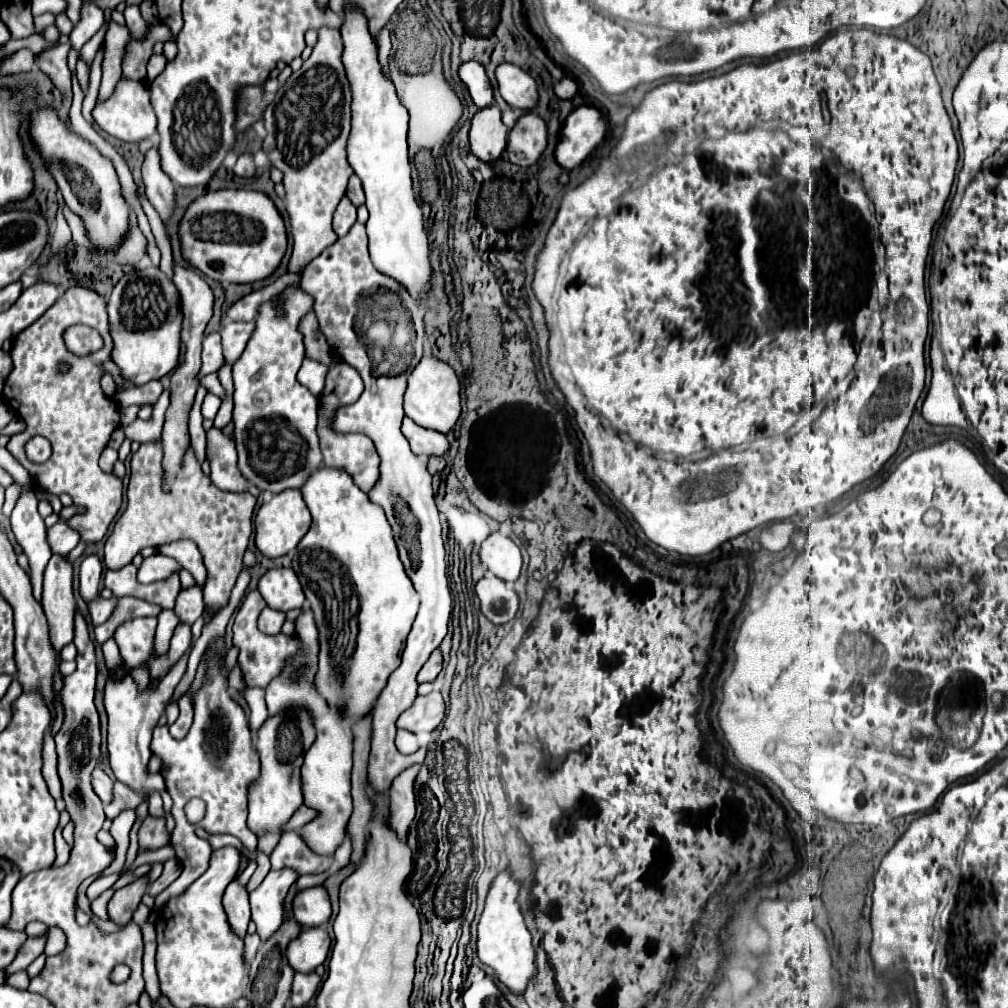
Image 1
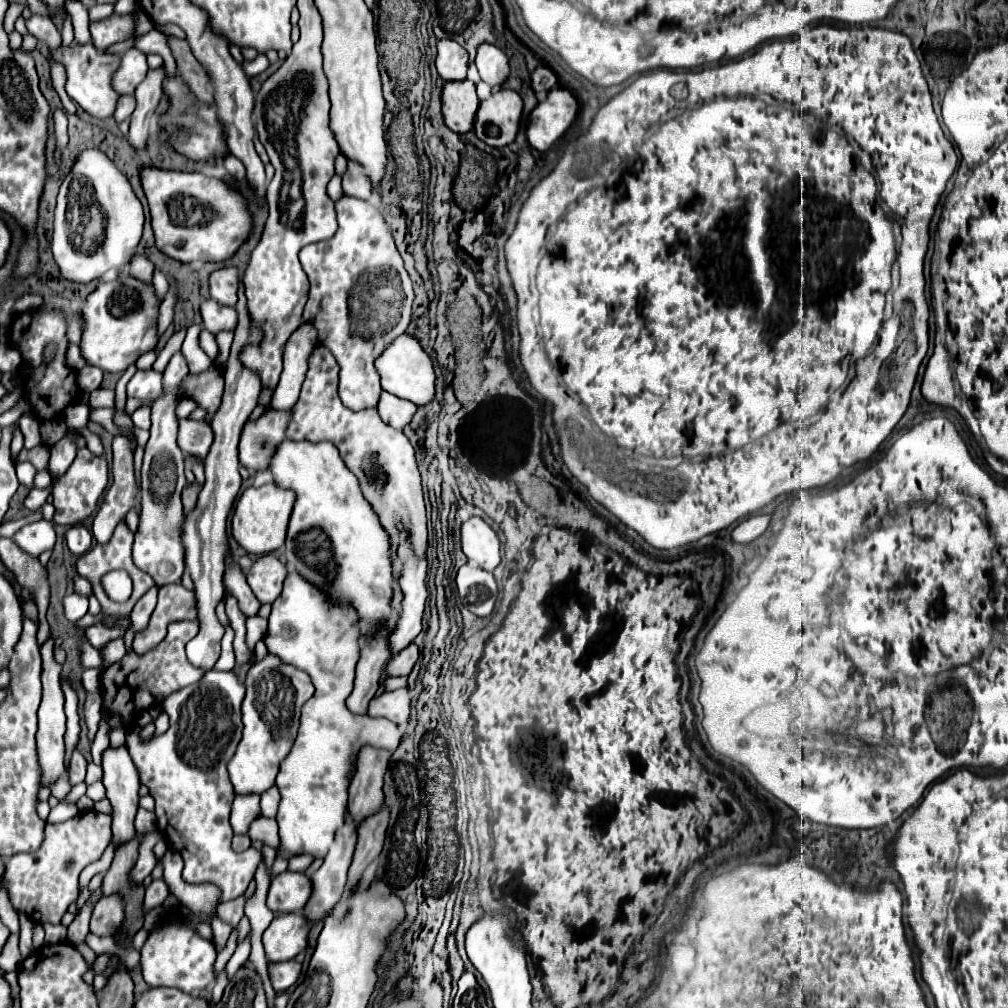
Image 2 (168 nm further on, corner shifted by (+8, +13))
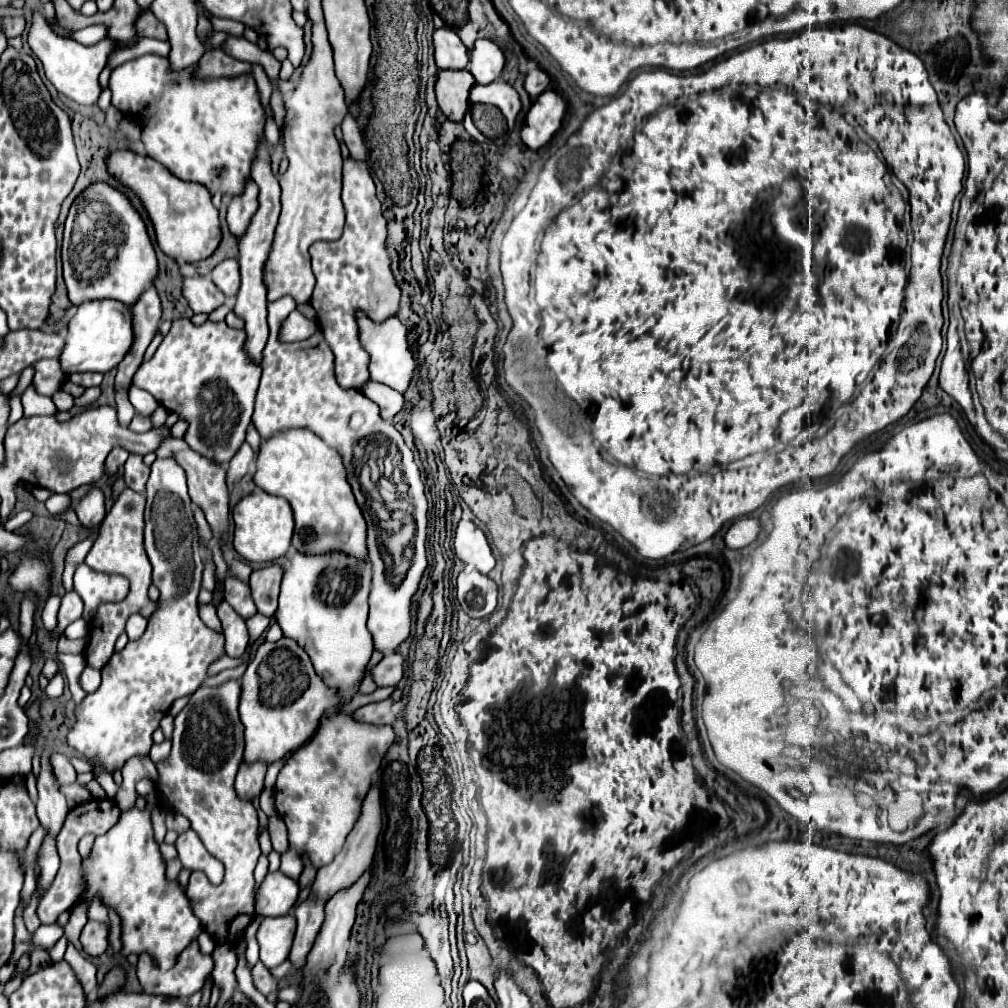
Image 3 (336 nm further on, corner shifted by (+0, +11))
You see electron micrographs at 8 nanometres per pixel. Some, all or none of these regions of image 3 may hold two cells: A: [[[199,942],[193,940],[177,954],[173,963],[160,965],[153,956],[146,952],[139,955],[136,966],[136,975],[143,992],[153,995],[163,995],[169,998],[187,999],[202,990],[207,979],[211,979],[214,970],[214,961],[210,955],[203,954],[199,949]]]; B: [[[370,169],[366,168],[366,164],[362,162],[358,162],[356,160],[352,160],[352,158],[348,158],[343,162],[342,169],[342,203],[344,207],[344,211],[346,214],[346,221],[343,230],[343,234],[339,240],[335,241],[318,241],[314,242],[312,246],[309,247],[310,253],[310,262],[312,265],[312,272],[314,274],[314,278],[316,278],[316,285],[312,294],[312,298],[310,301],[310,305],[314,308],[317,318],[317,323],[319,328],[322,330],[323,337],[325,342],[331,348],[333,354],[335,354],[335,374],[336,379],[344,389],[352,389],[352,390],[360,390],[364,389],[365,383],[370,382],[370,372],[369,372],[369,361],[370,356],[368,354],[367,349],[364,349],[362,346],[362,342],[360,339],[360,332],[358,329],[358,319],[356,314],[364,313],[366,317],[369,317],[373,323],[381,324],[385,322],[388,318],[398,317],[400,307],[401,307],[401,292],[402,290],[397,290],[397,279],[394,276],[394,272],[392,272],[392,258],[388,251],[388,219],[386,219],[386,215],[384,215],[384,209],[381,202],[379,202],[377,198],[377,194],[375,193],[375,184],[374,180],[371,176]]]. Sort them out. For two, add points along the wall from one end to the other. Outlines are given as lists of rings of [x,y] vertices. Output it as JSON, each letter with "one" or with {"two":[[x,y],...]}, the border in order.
{"A":"one","B":"one"}

